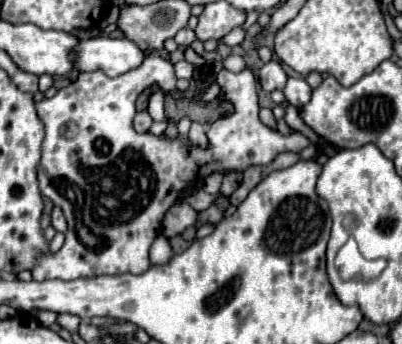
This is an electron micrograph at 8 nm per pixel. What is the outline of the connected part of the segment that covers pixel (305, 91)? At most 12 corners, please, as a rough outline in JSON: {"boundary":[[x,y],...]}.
{"boundary":[[289,78],[283,92],[295,108],[311,98],[305,78]]}

